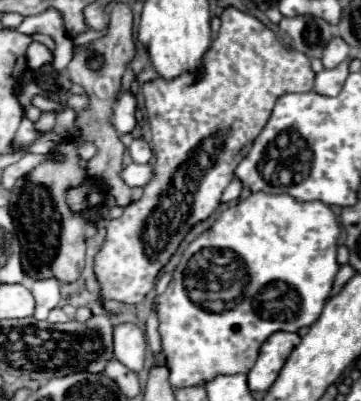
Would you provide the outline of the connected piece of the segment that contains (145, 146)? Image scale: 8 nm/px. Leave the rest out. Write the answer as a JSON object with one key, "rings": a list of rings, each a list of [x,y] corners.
{"rings":[[[139,137],[139,139],[135,139],[135,141],[131,143],[129,153],[131,153],[131,157],[133,157],[133,163],[149,163],[149,159],[151,159],[151,155],[153,155],[149,143],[147,143],[143,137]]]}

